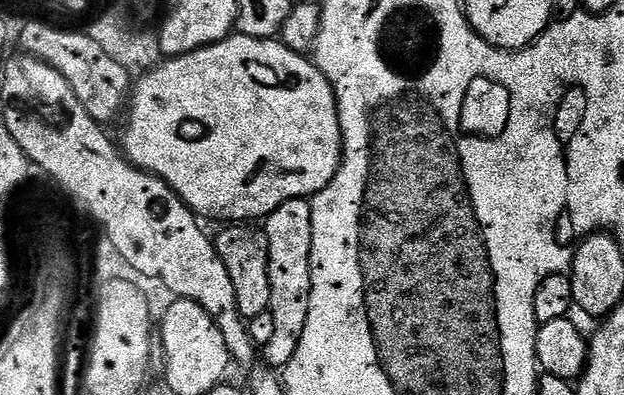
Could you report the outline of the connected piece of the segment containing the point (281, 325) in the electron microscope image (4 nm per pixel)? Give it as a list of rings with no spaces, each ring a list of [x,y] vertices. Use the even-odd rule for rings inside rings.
[[[291,198],[267,215],[265,229],[269,240],[269,288],[273,316],[273,337],[261,348],[261,358],[268,367],[285,368],[301,344],[305,320],[309,320],[311,299],[311,249],[313,248],[313,216],[311,203],[305,198]]]

